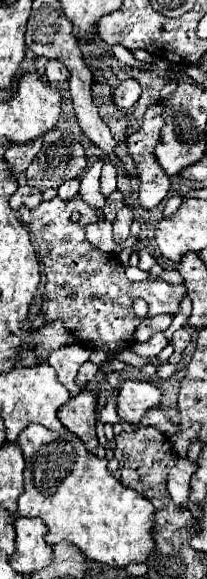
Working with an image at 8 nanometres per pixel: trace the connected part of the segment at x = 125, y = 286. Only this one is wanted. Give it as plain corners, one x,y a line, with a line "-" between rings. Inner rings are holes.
60,197
40,203
38,209
22,207
20,219
30,227
34,243
44,263
44,291
40,313
46,321
62,321
62,325
76,335
76,341
90,349
118,353
134,343
134,331
142,323
132,311
134,299
144,299
148,303
150,315
178,315
180,301
186,295
186,285
172,285
162,279
132,283
124,275
122,263
114,253
104,253
92,247
84,235
84,227
96,221
96,211
90,209
80,197
72,201
62,201
-
78,211
80,221
74,223
70,213

